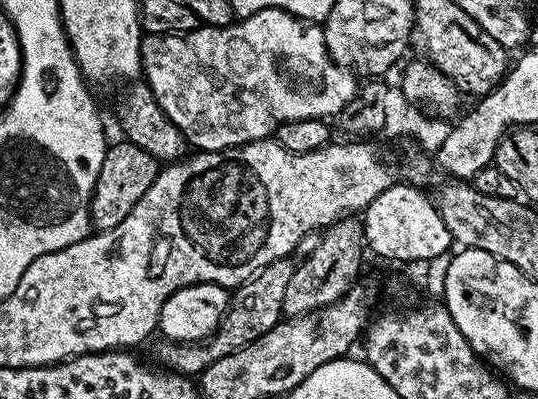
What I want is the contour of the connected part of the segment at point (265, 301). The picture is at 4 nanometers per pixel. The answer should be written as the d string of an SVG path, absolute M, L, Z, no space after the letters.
M286 258L271 262L260 268L244 284L236 285L229 298L229 307L225 309L219 326L211 336L206 336L200 342L161 342L157 348L156 363L162 369L193 378L215 362L219 362L219 358L227 358L227 354L235 354L235 350L267 334L267 330L280 324L283 319L283 294L287 290L287 281L290 280L295 267L294 261L291 261L292 259Z

